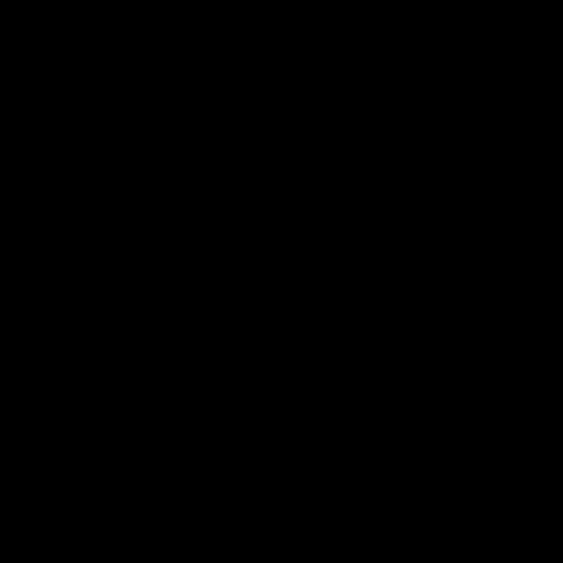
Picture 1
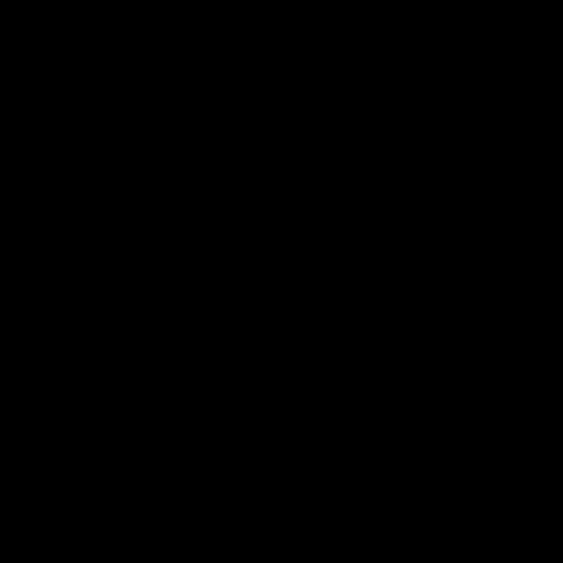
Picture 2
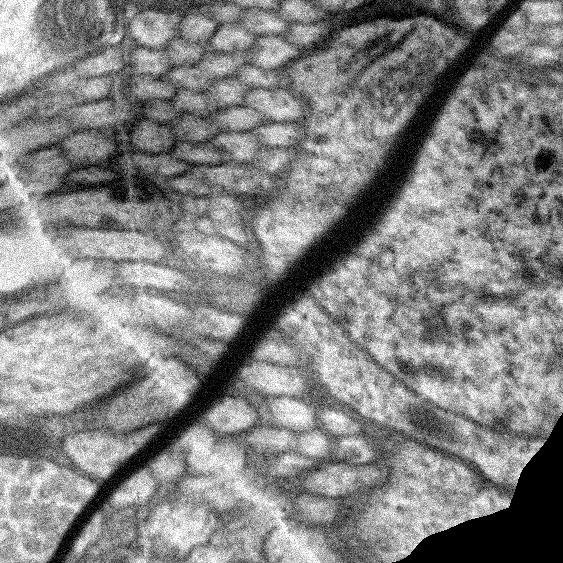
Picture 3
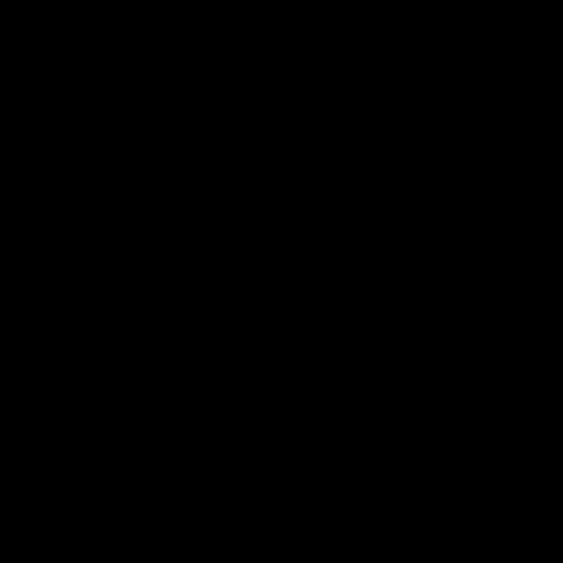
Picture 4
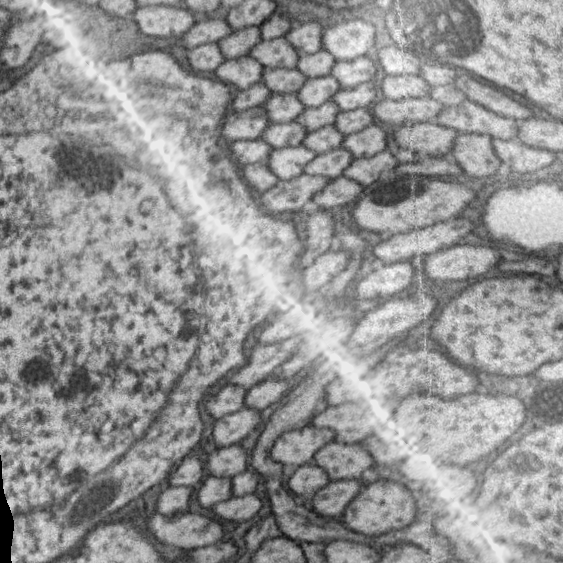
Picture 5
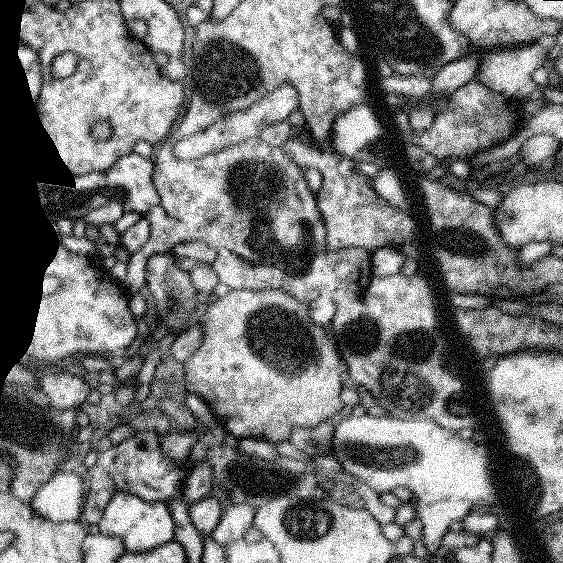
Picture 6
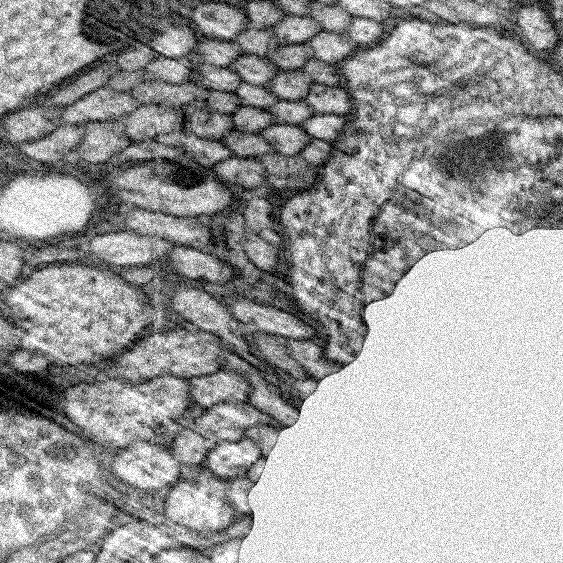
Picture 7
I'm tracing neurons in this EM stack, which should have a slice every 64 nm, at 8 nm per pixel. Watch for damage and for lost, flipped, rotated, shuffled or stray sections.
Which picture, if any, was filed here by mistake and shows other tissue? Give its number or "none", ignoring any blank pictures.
6

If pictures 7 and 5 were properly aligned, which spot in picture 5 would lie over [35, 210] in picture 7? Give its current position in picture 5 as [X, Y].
[539, 219]

